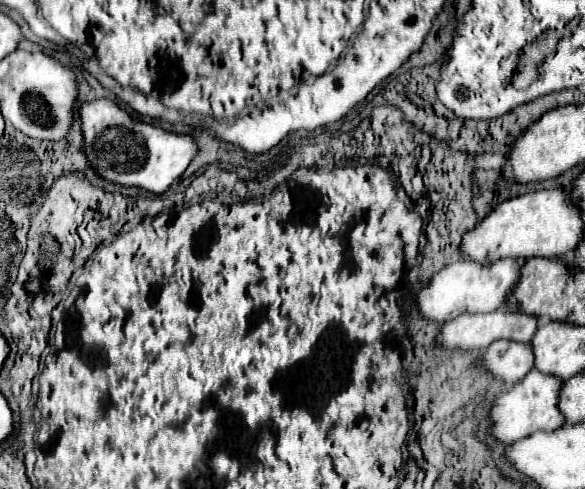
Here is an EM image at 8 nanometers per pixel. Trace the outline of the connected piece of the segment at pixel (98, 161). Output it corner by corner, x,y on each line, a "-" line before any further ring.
108,98
84,102
78,108
78,114
84,138
82,150
88,158
90,168
100,178
118,186
142,188
154,194
162,194
174,180
180,178
180,174
188,168
198,152
190,136
178,136
162,130
160,126
136,122

